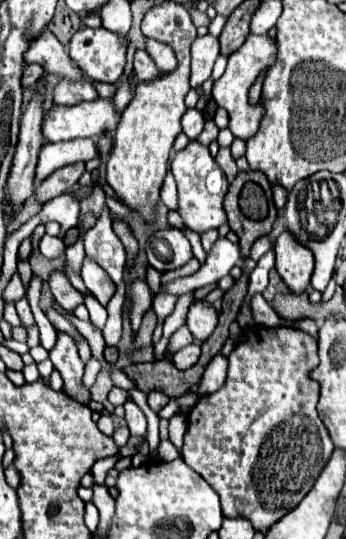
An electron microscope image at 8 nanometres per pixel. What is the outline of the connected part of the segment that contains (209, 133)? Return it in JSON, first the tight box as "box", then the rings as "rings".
{"box":[198,121,218,145],"rings":[[[206,121],[206,127],[204,127],[204,131],[198,135],[198,141],[204,143],[204,145],[210,145],[210,141],[214,141],[216,135],[218,135],[216,123],[214,123],[214,121]]]}

